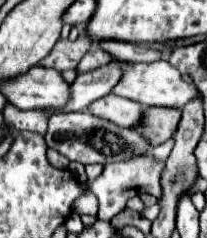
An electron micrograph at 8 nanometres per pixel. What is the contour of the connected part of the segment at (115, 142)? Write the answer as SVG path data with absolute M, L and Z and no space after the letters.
M71 112L71 114L53 114L49 118L49 128L45 134L45 142L49 148L61 152L69 160L81 162L81 164L109 164L127 160L127 156L135 156L135 152L145 152L149 146L145 140L127 128L121 128L117 124L111 124L109 120L97 118L89 112Z

